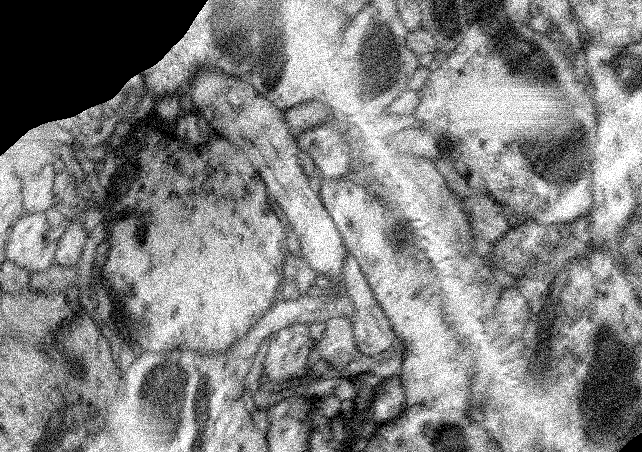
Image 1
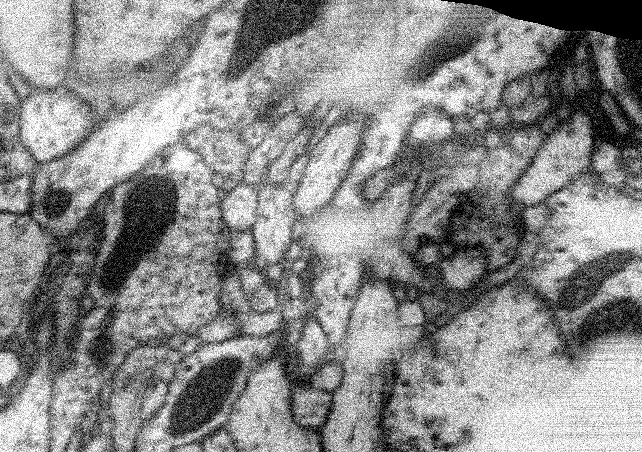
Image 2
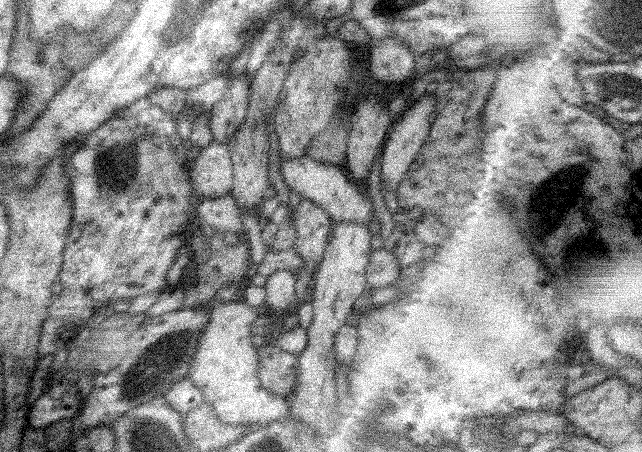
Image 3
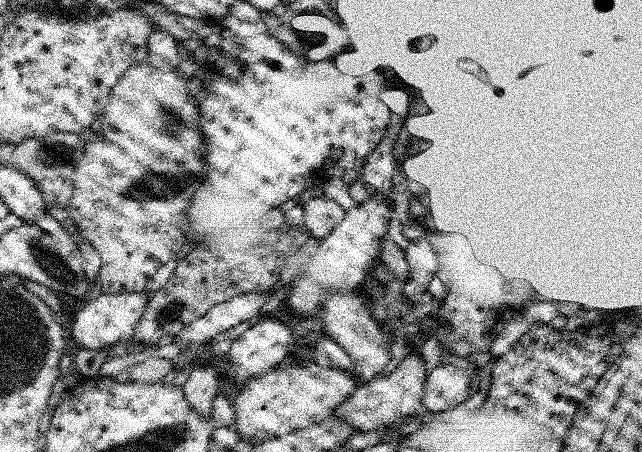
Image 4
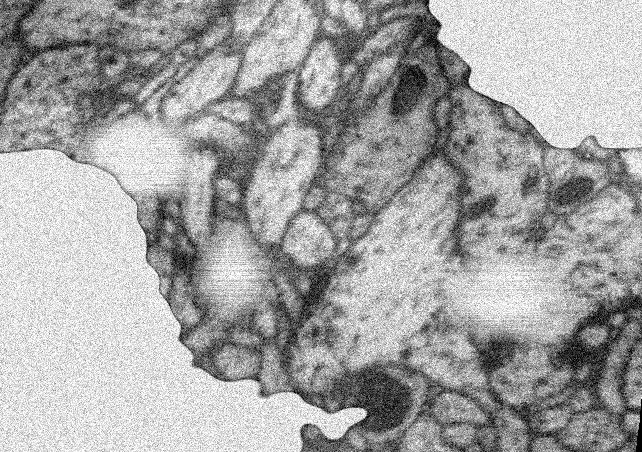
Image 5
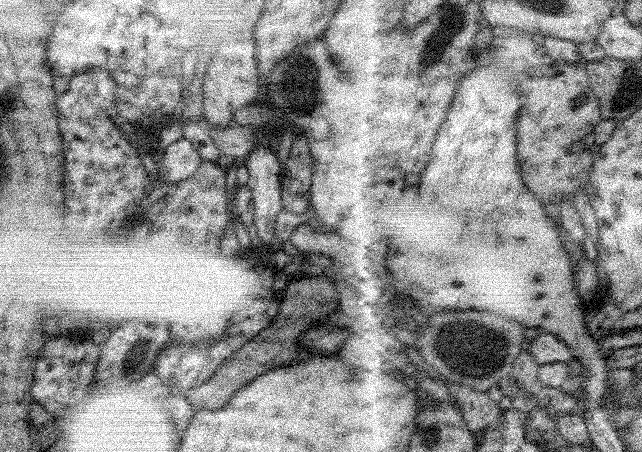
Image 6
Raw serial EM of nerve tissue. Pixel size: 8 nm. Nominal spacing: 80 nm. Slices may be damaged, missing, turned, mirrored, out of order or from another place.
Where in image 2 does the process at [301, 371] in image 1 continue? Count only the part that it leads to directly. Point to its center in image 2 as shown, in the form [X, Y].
[461, 271]

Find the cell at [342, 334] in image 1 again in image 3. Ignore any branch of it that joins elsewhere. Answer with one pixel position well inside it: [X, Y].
[410, 130]

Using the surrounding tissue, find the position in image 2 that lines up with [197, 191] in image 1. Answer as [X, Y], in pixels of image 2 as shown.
[441, 438]

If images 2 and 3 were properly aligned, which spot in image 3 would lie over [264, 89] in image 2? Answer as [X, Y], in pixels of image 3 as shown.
[215, 41]

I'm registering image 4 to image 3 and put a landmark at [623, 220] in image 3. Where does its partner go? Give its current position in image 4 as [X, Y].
[112, 136]

